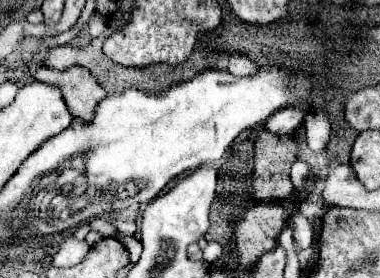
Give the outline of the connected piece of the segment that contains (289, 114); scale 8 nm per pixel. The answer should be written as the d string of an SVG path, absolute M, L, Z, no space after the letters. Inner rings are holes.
M281 109L281 113L273 113L267 119L265 127L275 135L293 135L305 117L303 109Z

